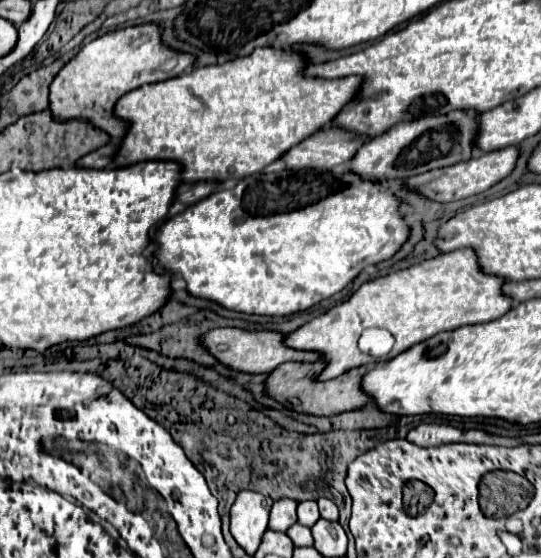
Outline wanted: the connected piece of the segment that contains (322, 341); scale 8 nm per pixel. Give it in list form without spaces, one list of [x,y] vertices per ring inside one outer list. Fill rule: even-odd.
[[[453,250],[447,254],[439,254],[437,258],[423,260],[407,270],[399,270],[389,276],[365,282],[347,302],[331,308],[329,312],[313,318],[311,322],[303,324],[299,330],[291,332],[287,336],[287,346],[323,352],[323,356],[329,360],[329,366],[325,368],[323,374],[319,374],[319,378],[331,380],[347,370],[353,370],[357,366],[369,366],[369,362],[373,362],[373,358],[369,358],[369,356],[357,356],[357,338],[361,336],[361,332],[365,328],[375,326],[375,328],[389,330],[395,338],[395,346],[391,350],[391,358],[395,358],[401,350],[409,350],[411,346],[415,346],[439,332],[449,332],[449,330],[461,328],[465,324],[491,322],[491,320],[503,316],[513,306],[511,298],[507,298],[503,294],[503,284],[505,282],[499,282],[499,278],[487,278],[487,274],[479,274],[479,262],[475,262],[475,250]]]

